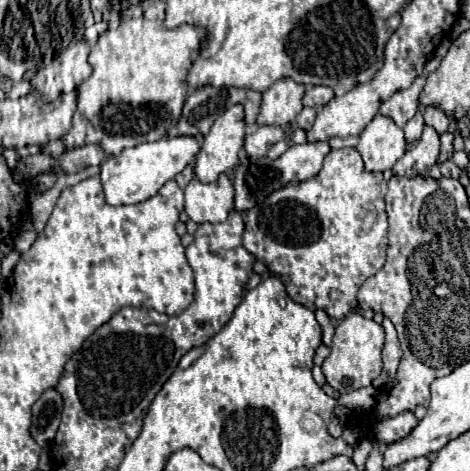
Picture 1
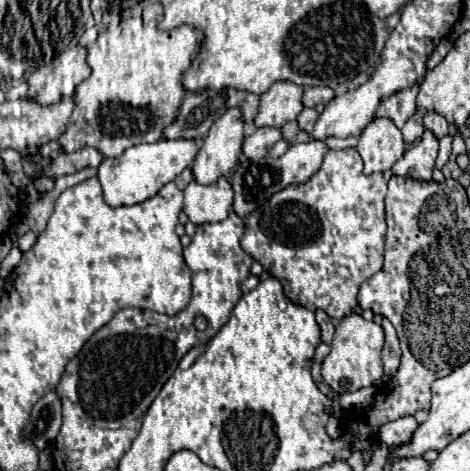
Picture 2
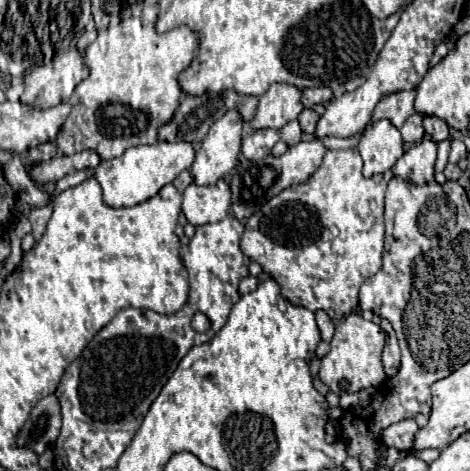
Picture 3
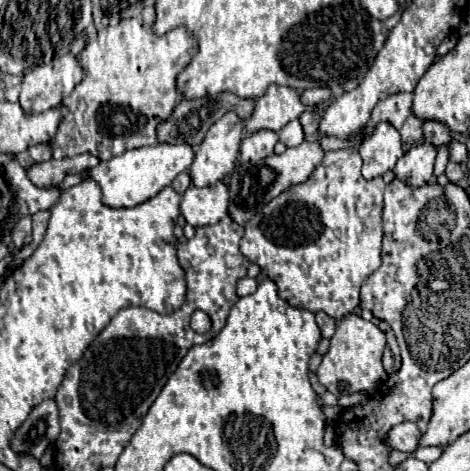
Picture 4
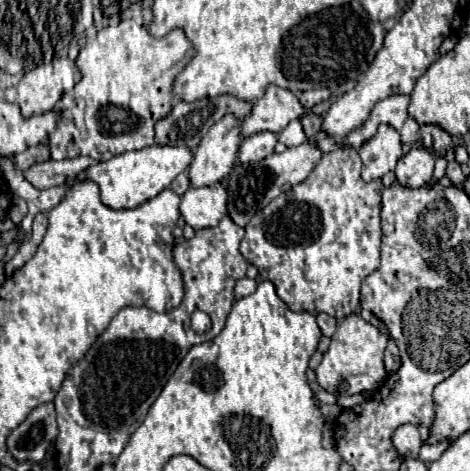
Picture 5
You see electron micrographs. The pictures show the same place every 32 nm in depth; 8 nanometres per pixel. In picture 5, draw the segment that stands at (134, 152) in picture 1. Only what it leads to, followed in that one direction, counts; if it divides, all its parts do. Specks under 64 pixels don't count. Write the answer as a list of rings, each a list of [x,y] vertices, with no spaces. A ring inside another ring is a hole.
[[[148,146],[134,152],[124,152],[120,156],[114,156],[108,162],[98,162],[92,168],[86,168],[80,172],[74,180],[84,182],[86,178],[96,182],[102,192],[102,202],[108,208],[122,210],[122,208],[136,208],[150,198],[158,196],[162,190],[166,190],[172,180],[182,174],[192,162],[192,152],[186,146]]]

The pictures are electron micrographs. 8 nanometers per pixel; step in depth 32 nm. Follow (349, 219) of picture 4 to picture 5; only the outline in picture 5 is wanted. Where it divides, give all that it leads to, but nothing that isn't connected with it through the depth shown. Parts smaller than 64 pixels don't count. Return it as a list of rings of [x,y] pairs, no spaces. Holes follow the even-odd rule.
[[[340,148],[340,150],[334,150],[334,152],[328,152],[322,156],[322,160],[314,166],[314,170],[310,172],[310,176],[296,184],[292,190],[280,194],[278,198],[274,198],[264,210],[260,210],[246,226],[246,236],[240,244],[240,254],[246,258],[248,264],[256,266],[258,268],[258,274],[262,280],[270,280],[274,286],[276,286],[276,294],[286,302],[288,308],[292,308],[294,312],[308,312],[312,316],[318,316],[320,312],[326,312],[330,316],[334,316],[336,320],[342,320],[344,316],[352,314],[356,310],[356,306],[360,304],[360,284],[362,280],[372,274],[378,264],[380,264],[380,198],[382,198],[382,182],[364,182],[360,178],[360,170],[362,170],[362,160],[358,156],[358,152],[354,148]]]

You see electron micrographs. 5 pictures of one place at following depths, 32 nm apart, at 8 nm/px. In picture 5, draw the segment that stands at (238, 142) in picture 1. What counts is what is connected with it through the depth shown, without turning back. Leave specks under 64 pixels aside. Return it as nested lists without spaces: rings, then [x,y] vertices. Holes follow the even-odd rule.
[[[232,114],[218,120],[194,150],[188,178],[194,188],[212,186],[224,180],[236,160],[240,146],[240,122]]]

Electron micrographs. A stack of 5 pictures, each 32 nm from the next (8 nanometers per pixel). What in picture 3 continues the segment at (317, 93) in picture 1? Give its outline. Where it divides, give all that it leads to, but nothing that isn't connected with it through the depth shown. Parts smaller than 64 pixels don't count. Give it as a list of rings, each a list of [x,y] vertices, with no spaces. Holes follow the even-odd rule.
[[[306,88],[302,92],[302,104],[306,108],[314,108],[320,104],[326,104],[332,98],[332,90],[330,88]]]

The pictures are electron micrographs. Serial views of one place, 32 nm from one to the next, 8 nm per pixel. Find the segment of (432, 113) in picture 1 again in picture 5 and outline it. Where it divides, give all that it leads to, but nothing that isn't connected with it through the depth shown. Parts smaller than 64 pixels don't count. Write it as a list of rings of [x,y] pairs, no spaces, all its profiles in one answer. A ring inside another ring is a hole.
[[[432,124],[420,126],[420,142],[428,150],[432,150],[434,156],[440,156],[442,154],[448,162],[454,160],[454,144],[452,144],[452,138],[442,128],[432,126]]]

